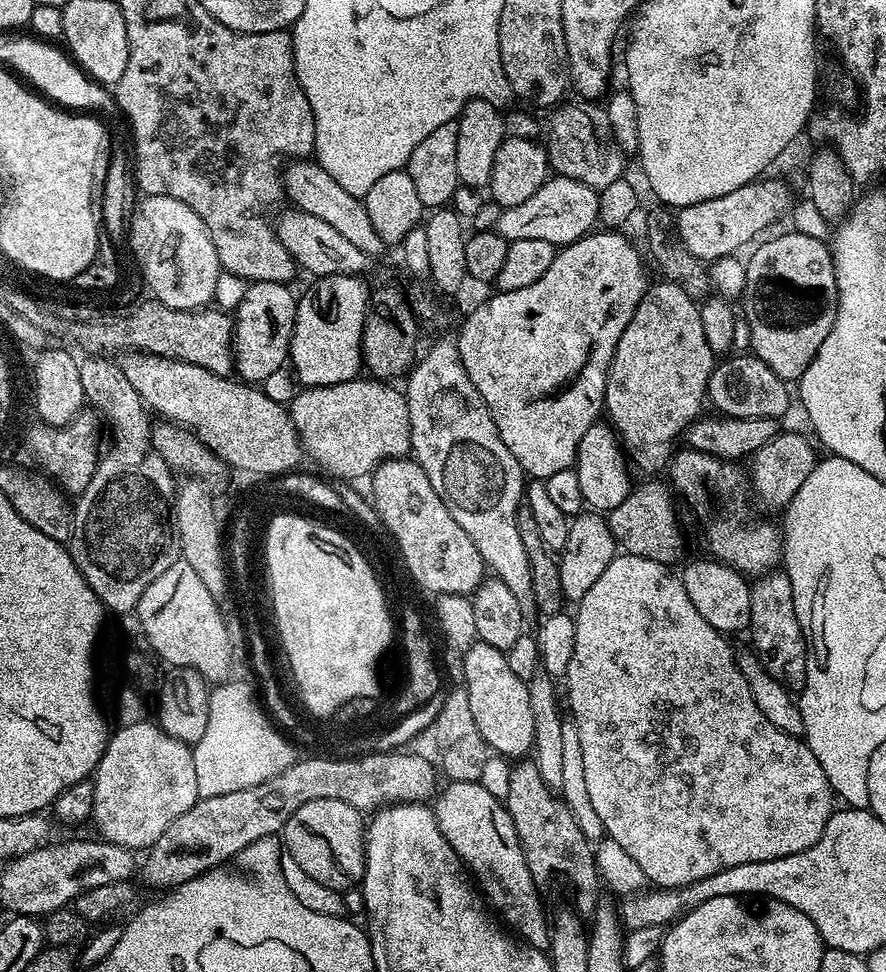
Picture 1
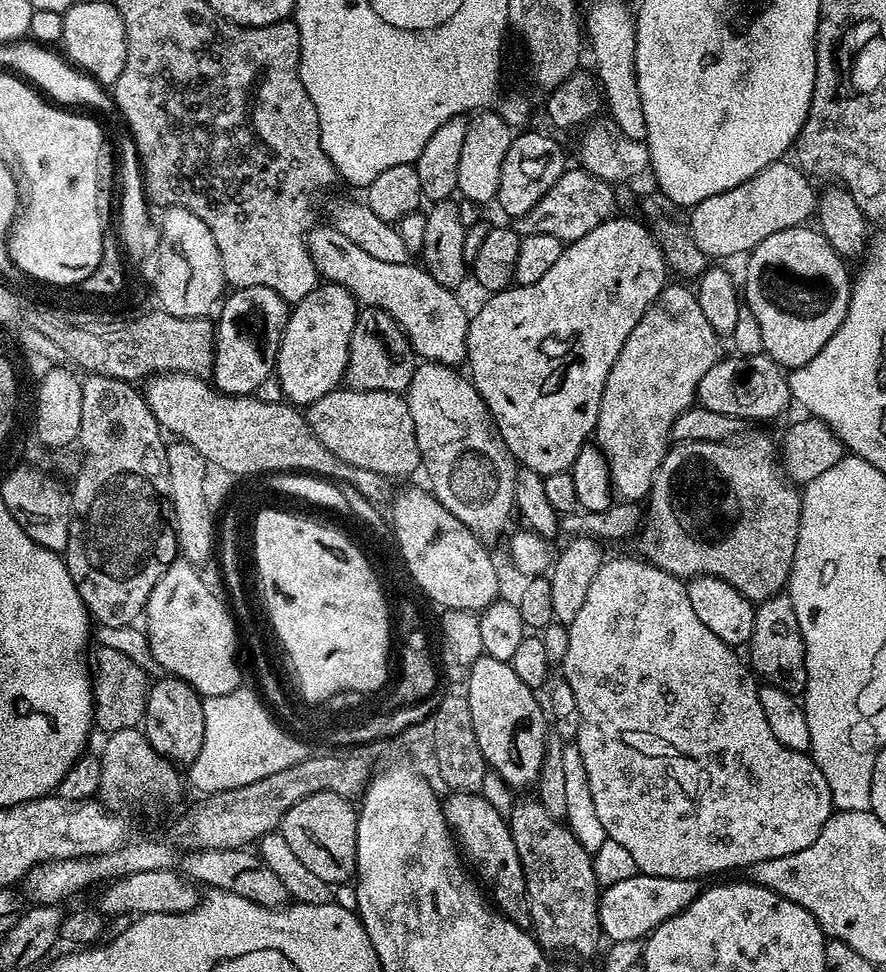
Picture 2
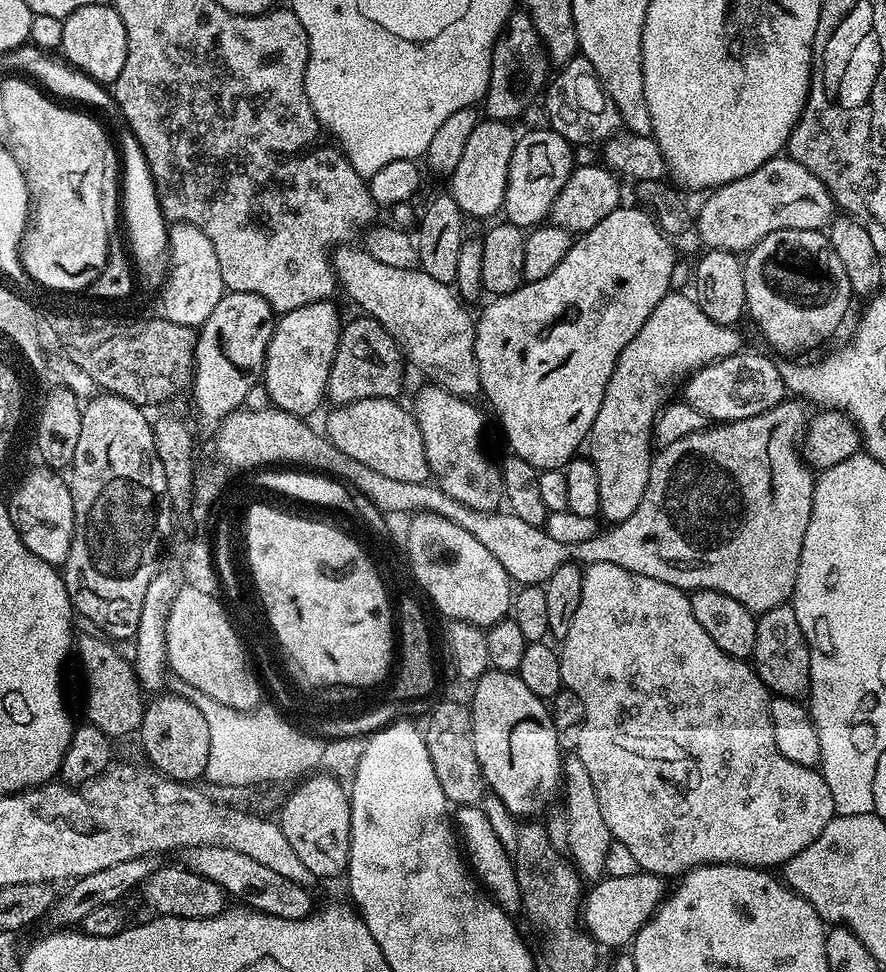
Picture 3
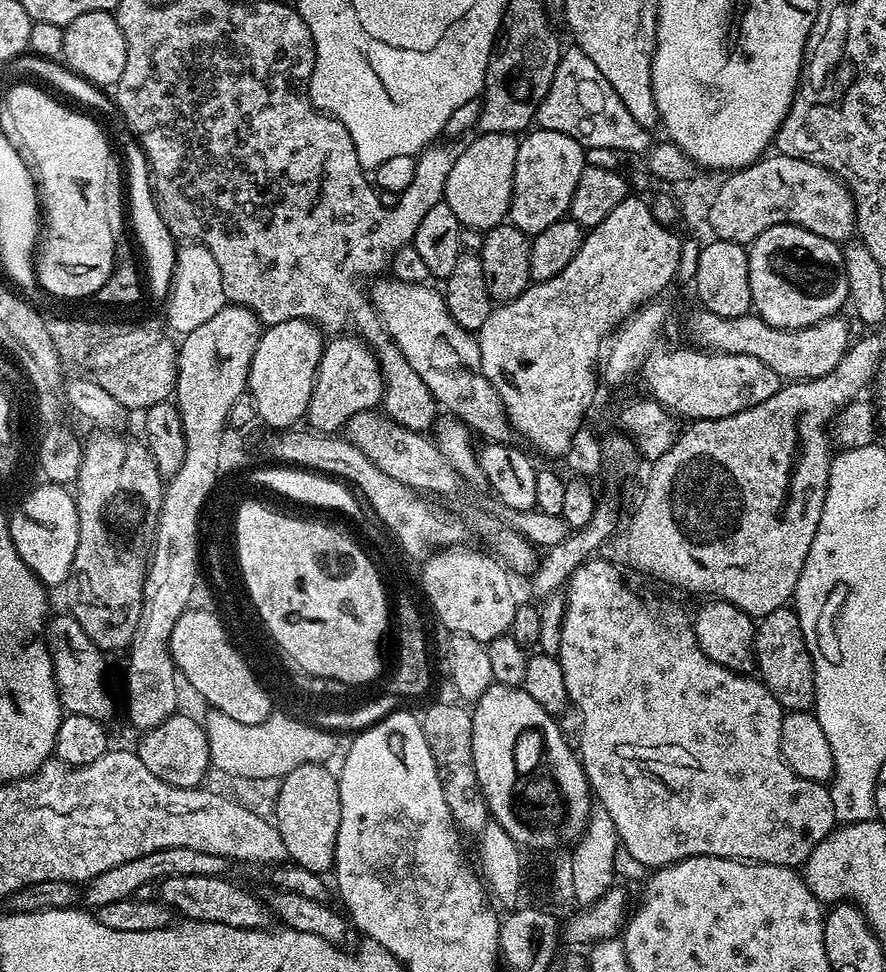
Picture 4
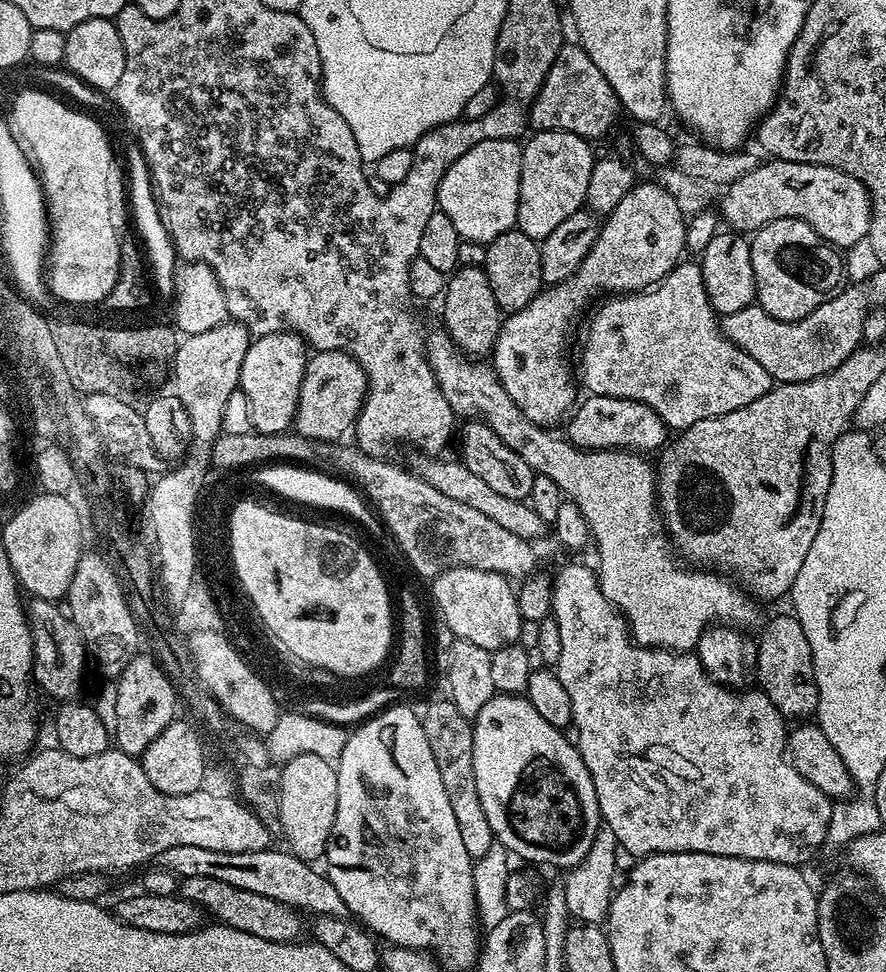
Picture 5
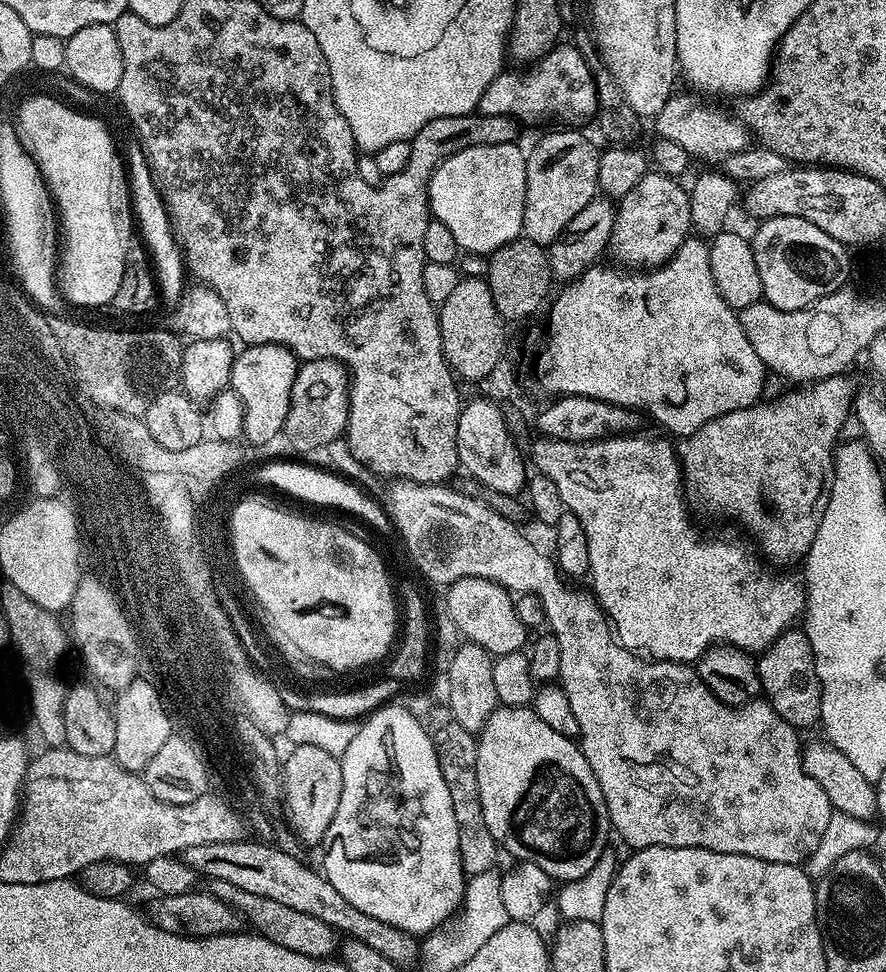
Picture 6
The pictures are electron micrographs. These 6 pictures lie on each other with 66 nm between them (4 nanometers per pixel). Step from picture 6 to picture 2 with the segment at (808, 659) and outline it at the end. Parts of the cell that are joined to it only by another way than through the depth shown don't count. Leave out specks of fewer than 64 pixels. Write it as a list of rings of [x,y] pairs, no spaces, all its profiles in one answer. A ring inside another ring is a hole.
[[[786,594],[771,596],[769,600],[759,601],[755,609],[754,630],[750,641],[751,667],[765,685],[772,685],[799,697],[808,681],[808,671],[802,630],[798,626],[798,614],[794,614],[792,600]]]

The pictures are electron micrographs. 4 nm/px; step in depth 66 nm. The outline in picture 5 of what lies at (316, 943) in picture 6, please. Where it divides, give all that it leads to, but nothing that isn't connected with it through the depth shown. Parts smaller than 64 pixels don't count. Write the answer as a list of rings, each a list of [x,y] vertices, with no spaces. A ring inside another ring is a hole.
[[[186,878],[178,884],[178,894],[190,902],[194,902],[213,921],[224,924],[234,930],[242,930],[246,934],[254,934],[254,938],[266,938],[266,942],[282,942],[295,944],[305,935],[306,924],[303,924],[301,913],[282,902],[274,902],[274,898],[266,898],[263,894],[254,894],[250,890],[238,890],[238,886],[230,886],[219,878]]]

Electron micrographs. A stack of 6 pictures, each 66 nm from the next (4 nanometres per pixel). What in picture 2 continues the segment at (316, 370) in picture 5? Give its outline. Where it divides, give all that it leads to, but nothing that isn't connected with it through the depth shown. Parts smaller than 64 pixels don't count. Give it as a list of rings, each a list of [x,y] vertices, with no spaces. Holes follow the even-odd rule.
[[[360,310],[356,313],[354,334],[350,334],[350,358],[346,373],[347,387],[358,390],[382,390],[404,394],[414,378],[418,365],[416,351],[408,335],[388,312]]]

